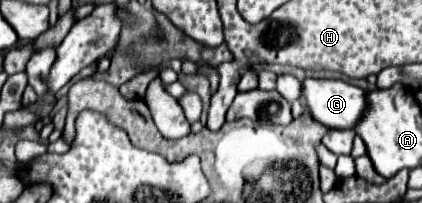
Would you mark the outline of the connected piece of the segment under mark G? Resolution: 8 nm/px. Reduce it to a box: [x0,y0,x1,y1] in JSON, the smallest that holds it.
[303,79,367,129]

